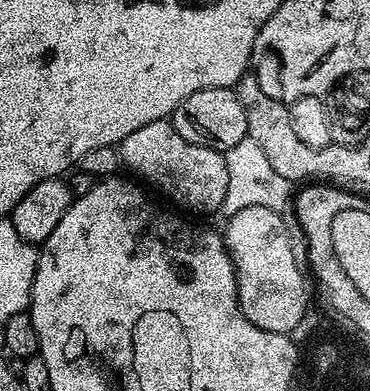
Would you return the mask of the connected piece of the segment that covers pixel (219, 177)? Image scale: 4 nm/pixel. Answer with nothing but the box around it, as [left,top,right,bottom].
[118,121,226,214]

